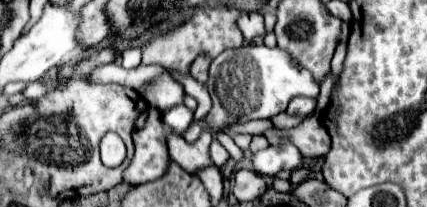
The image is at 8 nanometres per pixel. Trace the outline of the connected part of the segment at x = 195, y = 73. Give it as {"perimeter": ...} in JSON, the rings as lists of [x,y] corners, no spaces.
{"perimeter":[[[198,57],[194,63],[192,63],[192,77],[198,79],[200,83],[206,83],[208,81],[208,65],[210,65],[210,59],[208,57]]]}

